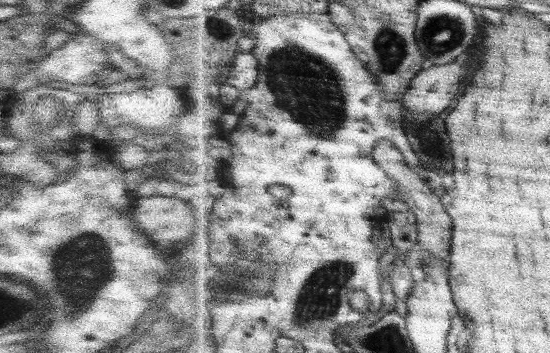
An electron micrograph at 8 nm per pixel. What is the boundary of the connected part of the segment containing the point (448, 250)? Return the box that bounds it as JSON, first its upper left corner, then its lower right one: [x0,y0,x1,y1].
[374,139,455,261]

